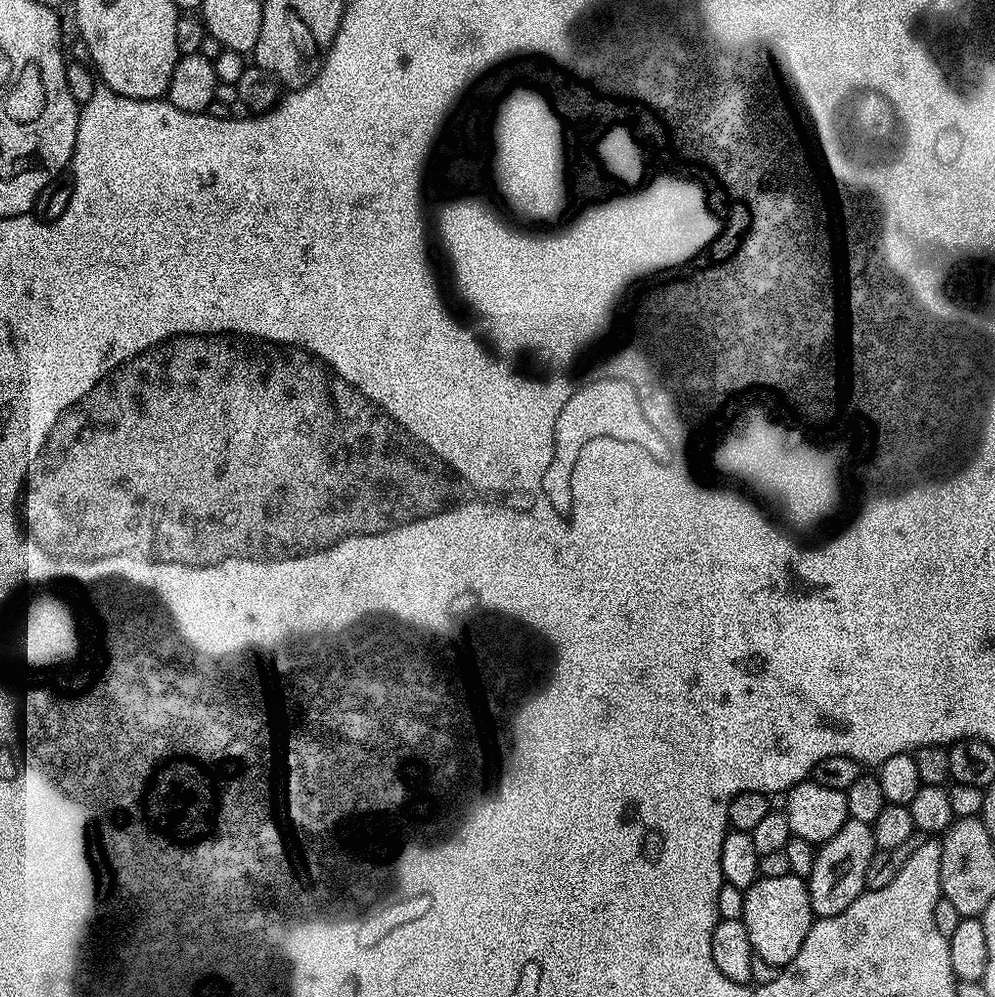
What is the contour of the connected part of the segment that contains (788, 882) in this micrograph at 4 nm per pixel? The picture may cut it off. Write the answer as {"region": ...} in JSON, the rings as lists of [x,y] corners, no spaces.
{"region":[[[760,876],[745,891],[743,922],[746,934],[750,934],[750,946],[755,959],[759,963],[761,960],[764,964],[773,964],[773,969],[792,963],[794,954],[802,950],[802,942],[806,942],[813,919],[808,885],[803,876]]]}

